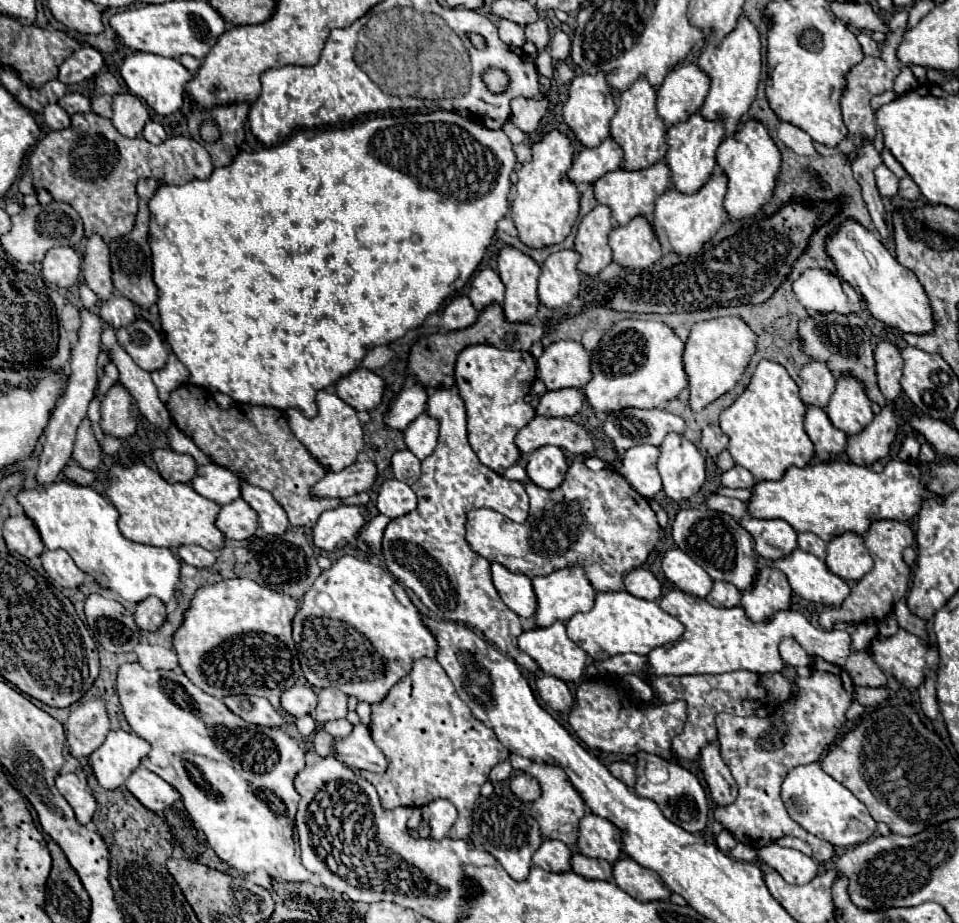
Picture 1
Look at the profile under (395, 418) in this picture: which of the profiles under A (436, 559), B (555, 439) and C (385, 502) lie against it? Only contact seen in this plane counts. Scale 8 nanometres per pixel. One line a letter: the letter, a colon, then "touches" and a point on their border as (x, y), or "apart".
A: touches (427, 400)
B: apart
C: apart

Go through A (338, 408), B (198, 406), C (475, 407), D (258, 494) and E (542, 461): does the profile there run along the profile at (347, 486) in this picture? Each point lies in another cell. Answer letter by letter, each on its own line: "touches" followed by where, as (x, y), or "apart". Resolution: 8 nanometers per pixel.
A: touches (344, 467)
B: touches (317, 495)
C: apart
D: apart
E: apart

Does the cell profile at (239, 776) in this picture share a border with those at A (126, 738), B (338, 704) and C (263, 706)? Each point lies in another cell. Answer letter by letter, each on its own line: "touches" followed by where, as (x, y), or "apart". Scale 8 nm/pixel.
A: touches (146, 742)
B: apart
C: touches (248, 721)

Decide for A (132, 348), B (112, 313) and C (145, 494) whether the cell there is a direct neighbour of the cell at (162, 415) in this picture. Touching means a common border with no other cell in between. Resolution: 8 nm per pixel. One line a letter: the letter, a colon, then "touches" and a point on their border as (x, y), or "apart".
A: touches (129, 354)
B: touches (110, 325)
C: apart

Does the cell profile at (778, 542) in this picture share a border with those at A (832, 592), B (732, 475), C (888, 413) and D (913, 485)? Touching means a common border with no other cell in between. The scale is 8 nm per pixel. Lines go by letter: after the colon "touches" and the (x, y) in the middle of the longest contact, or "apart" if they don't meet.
A: touches (784, 556)
B: apart
C: apart
D: touches (775, 518)

